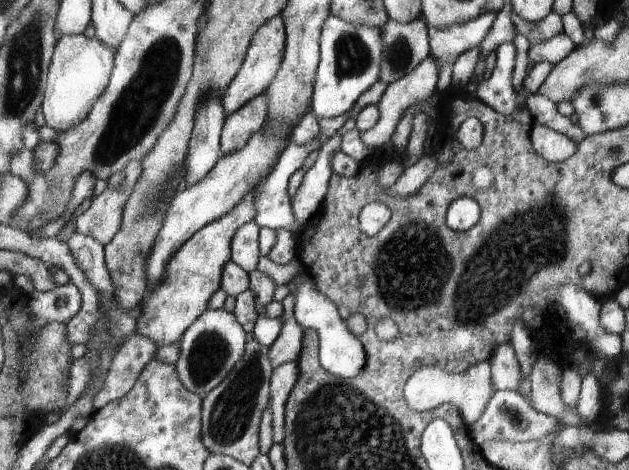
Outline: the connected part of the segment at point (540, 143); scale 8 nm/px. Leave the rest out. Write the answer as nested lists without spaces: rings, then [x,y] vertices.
[[[538,123],[533,124],[531,142],[536,154],[546,162],[562,162],[570,158],[577,149],[577,144],[557,130]]]

